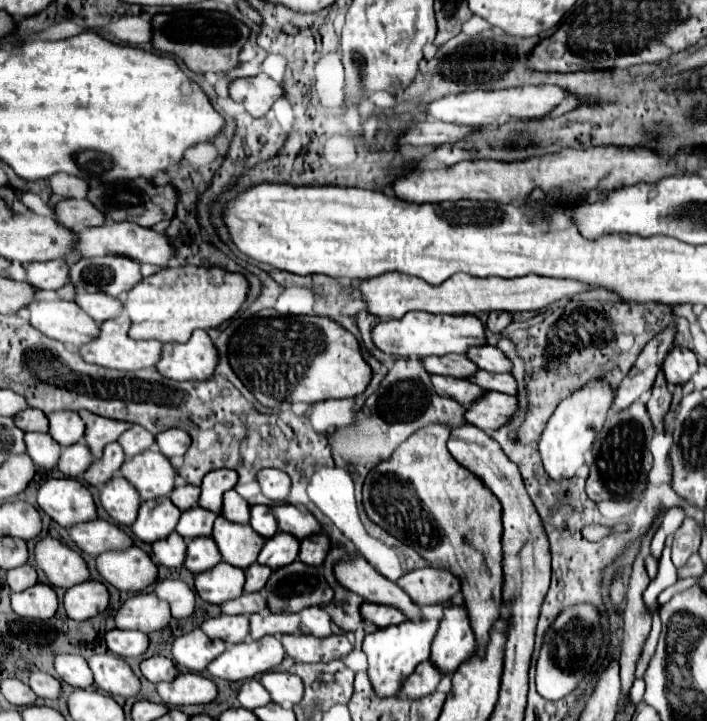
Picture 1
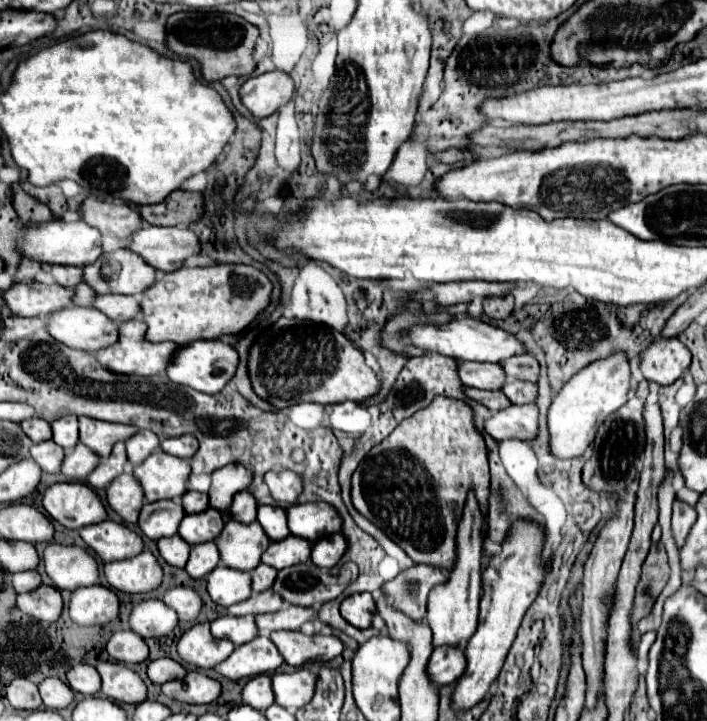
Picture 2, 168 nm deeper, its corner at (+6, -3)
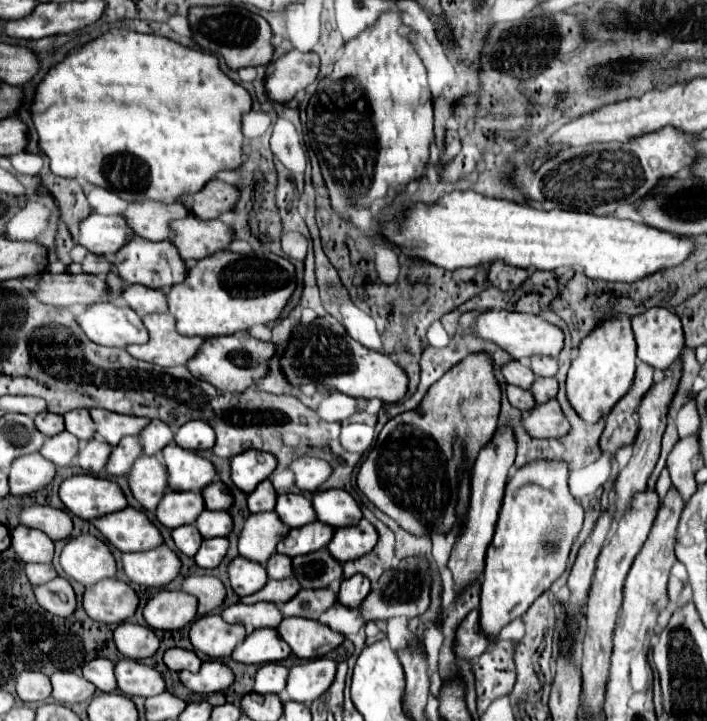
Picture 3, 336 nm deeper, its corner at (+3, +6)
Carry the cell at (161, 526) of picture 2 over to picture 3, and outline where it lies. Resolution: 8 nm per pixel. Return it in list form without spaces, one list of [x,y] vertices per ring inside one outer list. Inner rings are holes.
[[[167,492],[157,506],[157,518],[167,528],[193,524],[205,510],[201,492]]]

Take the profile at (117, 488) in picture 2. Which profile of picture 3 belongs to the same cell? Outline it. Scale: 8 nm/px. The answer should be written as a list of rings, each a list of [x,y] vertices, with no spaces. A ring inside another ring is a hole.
[[[139,456],[129,472],[129,488],[145,510],[155,512],[167,492],[167,468],[163,468],[163,462],[155,456]]]

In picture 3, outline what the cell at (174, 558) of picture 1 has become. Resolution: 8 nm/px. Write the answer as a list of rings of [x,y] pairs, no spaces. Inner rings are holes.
[[[191,524],[191,526],[179,526],[171,532],[177,548],[187,554],[187,556],[195,556],[195,552],[199,550],[199,544],[203,542],[203,538],[199,536],[199,530]]]

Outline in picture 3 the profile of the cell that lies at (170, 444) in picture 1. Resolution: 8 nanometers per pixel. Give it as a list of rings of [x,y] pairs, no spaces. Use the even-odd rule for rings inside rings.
[[[191,420],[177,430],[175,442],[181,448],[193,450],[193,452],[211,450],[215,446],[215,430],[203,420]]]

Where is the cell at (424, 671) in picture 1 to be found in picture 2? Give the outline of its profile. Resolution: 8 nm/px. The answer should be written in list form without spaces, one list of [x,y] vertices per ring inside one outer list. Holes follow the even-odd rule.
[[[438,647],[428,661],[428,679],[434,685],[452,685],[466,667],[464,651],[460,647]]]

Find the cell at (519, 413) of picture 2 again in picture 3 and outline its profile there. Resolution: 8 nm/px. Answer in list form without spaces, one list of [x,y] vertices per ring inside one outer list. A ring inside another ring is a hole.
[[[549,400],[545,404],[535,406],[529,412],[529,416],[523,416],[523,420],[525,420],[525,430],[533,438],[561,438],[571,428],[557,400]]]

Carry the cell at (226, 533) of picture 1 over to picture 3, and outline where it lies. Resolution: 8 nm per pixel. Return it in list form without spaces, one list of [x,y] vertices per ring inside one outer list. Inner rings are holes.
[[[275,512],[251,514],[239,536],[239,554],[247,560],[265,564],[275,554],[275,544],[279,544],[289,530],[287,524],[279,522]]]

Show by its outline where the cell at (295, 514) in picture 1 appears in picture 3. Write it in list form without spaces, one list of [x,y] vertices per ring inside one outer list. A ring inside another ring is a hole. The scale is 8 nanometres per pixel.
[[[325,490],[313,494],[313,506],[317,512],[317,520],[333,526],[355,526],[363,518],[361,506],[347,490]]]

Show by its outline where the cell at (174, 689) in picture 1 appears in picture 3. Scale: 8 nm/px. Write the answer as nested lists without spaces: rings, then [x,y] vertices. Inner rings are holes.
[[[207,660],[207,662],[201,664],[199,672],[183,670],[181,682],[197,694],[211,694],[211,692],[227,690],[235,682],[235,674],[225,662]]]

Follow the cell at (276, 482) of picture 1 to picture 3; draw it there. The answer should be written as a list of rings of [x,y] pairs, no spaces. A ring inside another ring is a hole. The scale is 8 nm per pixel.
[[[299,458],[291,464],[291,472],[295,474],[295,484],[301,490],[307,492],[317,492],[319,486],[331,476],[333,468],[329,462],[321,460],[321,458]]]

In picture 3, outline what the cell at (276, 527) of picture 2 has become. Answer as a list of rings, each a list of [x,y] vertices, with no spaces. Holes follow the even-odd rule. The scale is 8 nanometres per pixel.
[[[303,494],[279,496],[275,512],[291,528],[299,528],[299,526],[305,526],[315,520],[315,508],[311,508],[311,498],[303,496]]]

